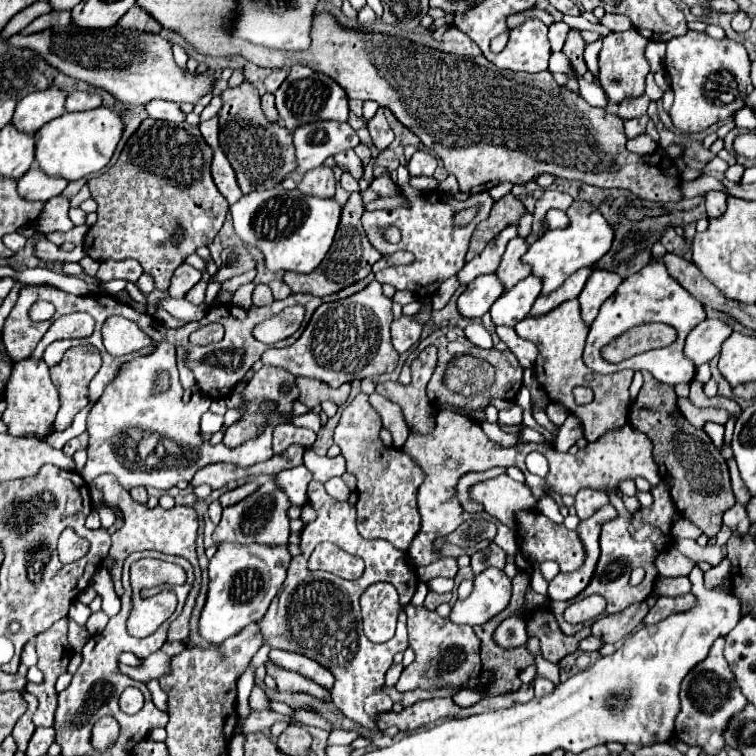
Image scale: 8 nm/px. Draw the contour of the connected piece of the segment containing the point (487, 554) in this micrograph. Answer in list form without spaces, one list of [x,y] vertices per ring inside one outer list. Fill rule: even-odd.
[[[490,545],[484,551],[478,551],[472,555],[472,569],[474,573],[482,573],[486,567],[498,567],[504,569],[506,565],[506,553],[498,545]]]

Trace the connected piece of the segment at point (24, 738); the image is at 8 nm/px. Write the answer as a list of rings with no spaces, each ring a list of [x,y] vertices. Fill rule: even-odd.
[[[24,695],[24,699],[28,701],[28,711],[18,719],[18,723],[14,725],[14,731],[12,731],[12,735],[14,735],[14,739],[16,739],[16,745],[18,745],[18,751],[26,751],[26,747],[28,747],[28,741],[30,741],[30,737],[32,737],[32,733],[34,733],[34,723],[32,723],[32,715],[34,715],[34,711],[36,711],[36,697],[34,695]]]

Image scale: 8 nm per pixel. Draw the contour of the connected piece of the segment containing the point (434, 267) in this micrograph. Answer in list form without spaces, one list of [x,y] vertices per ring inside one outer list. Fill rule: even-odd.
[[[404,165],[398,167],[398,181],[396,181],[396,185],[400,187],[400,193],[404,195],[406,205],[390,209],[390,211],[365,210],[364,215],[362,215],[362,227],[366,229],[368,241],[382,255],[392,255],[396,251],[410,251],[414,255],[414,261],[408,263],[408,265],[392,265],[392,267],[386,267],[386,269],[378,271],[376,273],[376,281],[378,283],[390,283],[396,289],[410,289],[418,297],[432,295],[432,293],[438,291],[442,281],[446,281],[448,277],[456,275],[464,267],[464,255],[468,251],[468,243],[470,243],[472,231],[482,219],[488,217],[490,207],[492,207],[494,201],[490,199],[488,193],[478,193],[478,195],[472,195],[468,201],[458,201],[458,199],[450,197],[447,193],[442,194],[440,191],[431,191],[429,193],[418,191],[418,189],[414,189],[410,185],[410,173],[408,173],[408,169]],[[468,207],[476,207],[478,209],[476,217],[468,225],[456,227],[454,225],[454,215],[458,211],[462,211],[462,209],[468,209]],[[388,225],[396,225],[402,231],[400,243],[392,245],[392,243],[386,243],[382,239],[380,229],[388,227]]]

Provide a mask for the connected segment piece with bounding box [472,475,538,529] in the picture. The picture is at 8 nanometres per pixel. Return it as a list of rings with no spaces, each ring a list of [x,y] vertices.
[[[508,475],[488,479],[472,487],[472,499],[480,501],[488,515],[516,529],[516,515],[526,509],[536,509],[538,499],[532,497],[526,483],[518,483]]]

